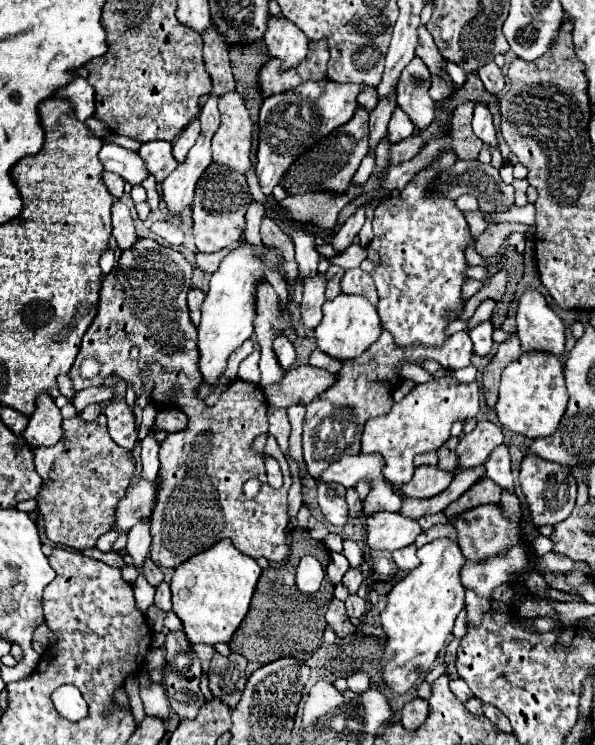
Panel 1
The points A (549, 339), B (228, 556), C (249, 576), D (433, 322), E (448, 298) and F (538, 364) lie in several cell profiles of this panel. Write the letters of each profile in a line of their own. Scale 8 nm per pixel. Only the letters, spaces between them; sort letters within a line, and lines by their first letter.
A
B C
D E
F

